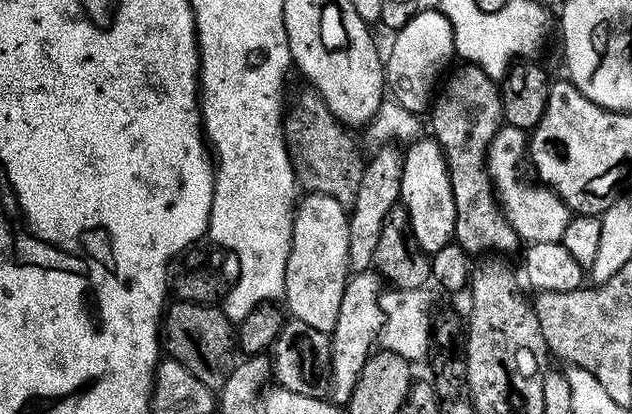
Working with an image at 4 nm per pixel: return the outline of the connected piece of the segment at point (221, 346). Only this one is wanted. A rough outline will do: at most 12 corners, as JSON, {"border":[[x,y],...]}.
{"border":[[209,302],[170,303],[168,359],[219,390],[235,328]]}

